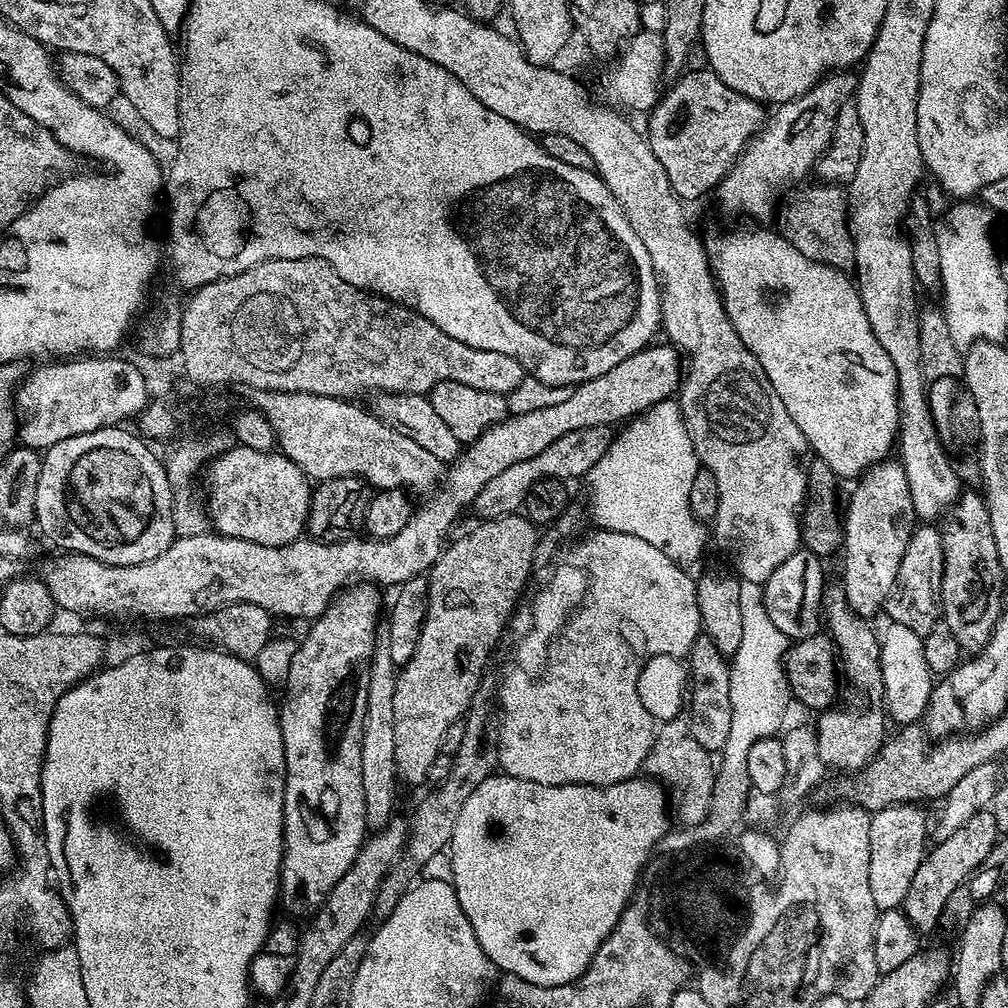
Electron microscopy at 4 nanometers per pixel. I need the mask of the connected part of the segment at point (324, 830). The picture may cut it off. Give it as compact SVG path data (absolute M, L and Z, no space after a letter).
M353 582L347 588L333 596L321 616L316 617L307 625L308 633L296 645L296 653L290 662L289 676L283 682L284 701L279 701L280 729L282 742L286 754L286 774L284 775L284 853L280 863L280 894L278 897L282 908L288 912L315 913L316 909L324 903L325 898L338 886L338 878L350 870L358 850L364 845L366 839L366 825L364 822L364 803L362 802L362 726L366 714L366 686L368 685L368 665L372 662L372 650L378 639L376 633L376 619L381 619L380 596L377 585L372 582Z

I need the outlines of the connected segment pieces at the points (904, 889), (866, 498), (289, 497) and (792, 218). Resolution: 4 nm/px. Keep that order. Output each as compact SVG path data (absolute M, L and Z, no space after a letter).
M919 803L895 804L871 813L872 825L870 826L870 890L874 894L877 909L899 909L903 905L906 894L910 890L910 882L914 882L914 874L918 874L918 866L924 861L926 843L930 836L930 820L924 817L924 812Z
M889 458L883 464L876 464L855 481L856 489L848 500L848 510L843 513L843 545L844 554L844 600L854 610L854 614L863 618L872 618L884 607L884 601L892 592L898 578L898 566L902 562L902 554L906 554L906 546L910 546L910 538L917 523L916 511L910 498L910 486L906 482L906 470L899 459Z
M241 446L233 447L221 456L219 453L206 468L206 473L208 472L206 511L211 527L219 535L258 542L262 546L286 546L290 542L301 539L308 522L313 489L303 470L276 450L259 452Z
M805 183L783 197L774 213L775 231L786 238L794 250L806 254L806 258L814 258L831 268L851 269L856 259L848 232L848 193L839 184L815 183Z

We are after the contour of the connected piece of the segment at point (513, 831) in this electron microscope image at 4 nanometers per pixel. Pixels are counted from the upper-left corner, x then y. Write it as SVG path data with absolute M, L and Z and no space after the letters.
M493 774L484 779L466 798L462 805L462 814L458 814L458 826L454 826L454 834L450 845L450 855L454 874L450 881L458 894L458 902L462 906L462 914L470 918L470 926L474 926L474 934L486 950L490 962L495 964L501 973L517 976L526 982L534 982L538 986L558 986L569 984L592 965L592 959L600 943L616 929L616 923L625 915L629 900L633 899L645 871L644 863L648 855L653 855L655 846L664 833L669 831L670 800L665 789L651 778L633 778L617 784L607 784L605 788L595 788L593 784L563 784L562 786L546 786L538 782L530 782L522 778Z

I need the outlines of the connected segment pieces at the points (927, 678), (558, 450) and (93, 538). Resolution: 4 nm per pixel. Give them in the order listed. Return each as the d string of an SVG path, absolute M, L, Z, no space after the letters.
M889 623L885 632L879 633L880 662L884 666L884 710L899 722L916 722L928 709L932 693L934 673L926 666L924 637L919 632L910 632L906 626Z
M598 426L586 430L570 430L570 434L562 434L558 442L546 446L542 454L534 454L534 458L526 458L526 462L517 462L515 466L509 466L497 474L491 482L486 482L482 490L476 496L474 512L480 520L493 520L499 516L511 516L519 513L524 506L526 494L532 492L532 487L540 484L543 480L558 480L569 482L587 477L591 468L596 465L598 458L612 445L614 432L612 428Z
M109 426L99 428L86 434L78 434L74 438L66 438L66 442L58 442L46 449L42 456L42 474L38 474L38 494L36 495L35 527L44 531L44 536L52 544L57 544L60 550L68 554L89 556L104 564L114 566L138 566L138 562L150 562L172 545L178 533L176 530L176 514L174 511L174 485L168 481L167 467L147 448L149 445L135 431L127 432L124 426Z

